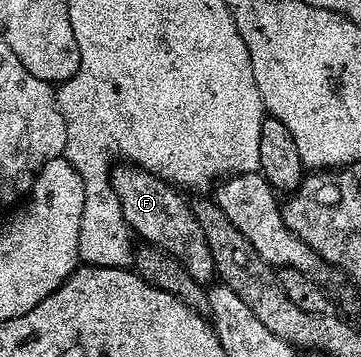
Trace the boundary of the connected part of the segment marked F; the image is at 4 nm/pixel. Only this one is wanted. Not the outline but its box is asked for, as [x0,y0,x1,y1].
[111,163,214,283]

